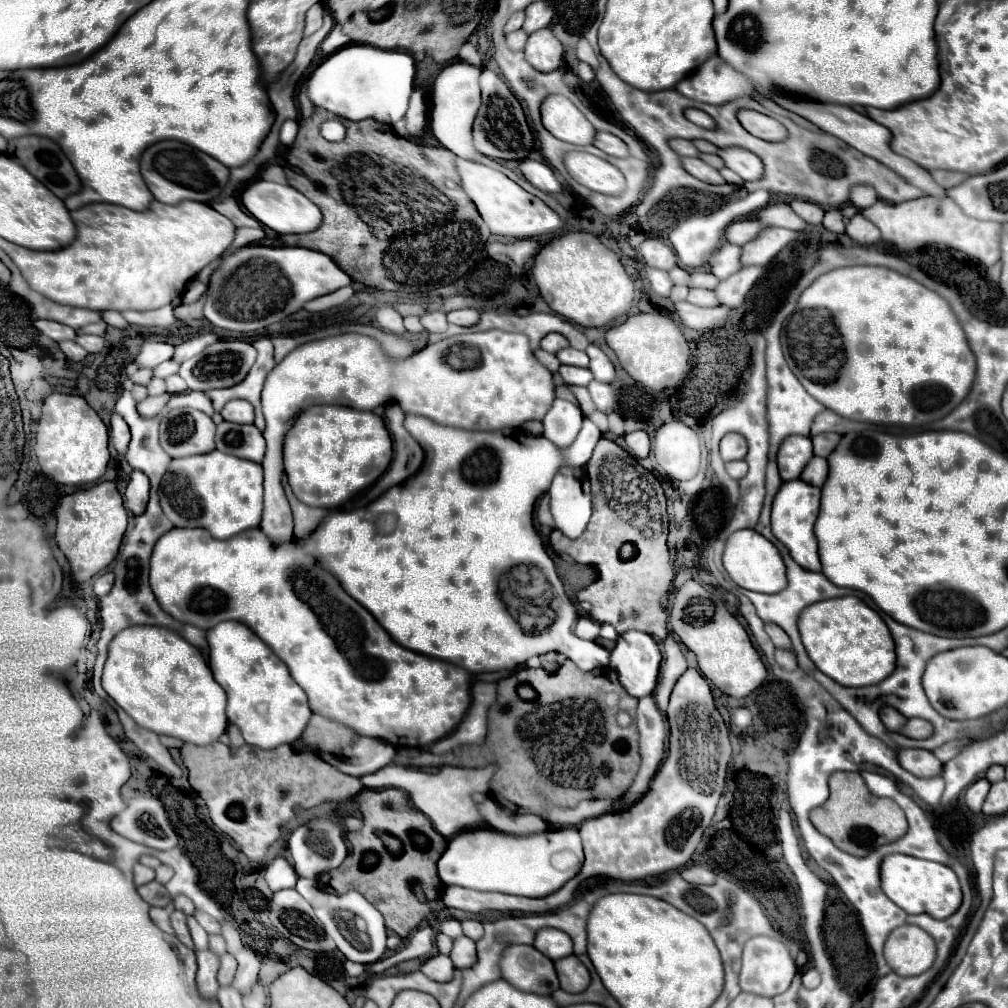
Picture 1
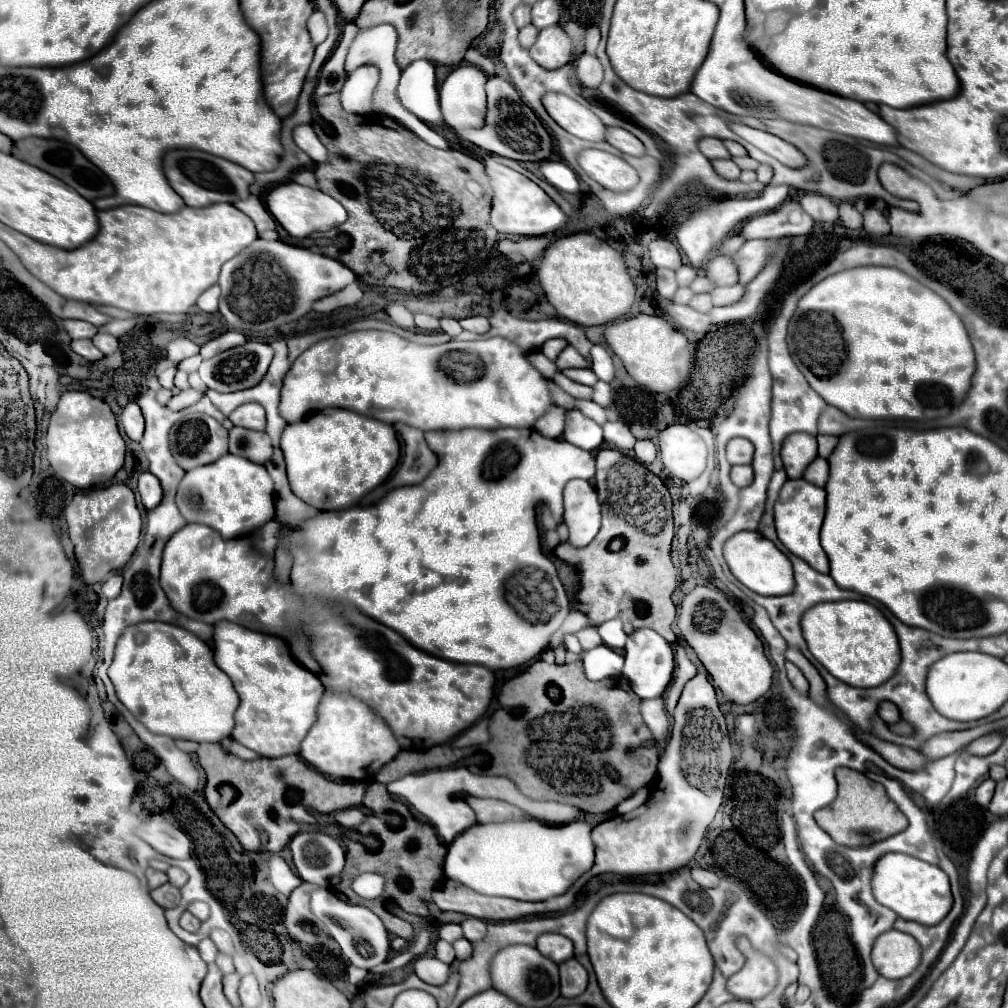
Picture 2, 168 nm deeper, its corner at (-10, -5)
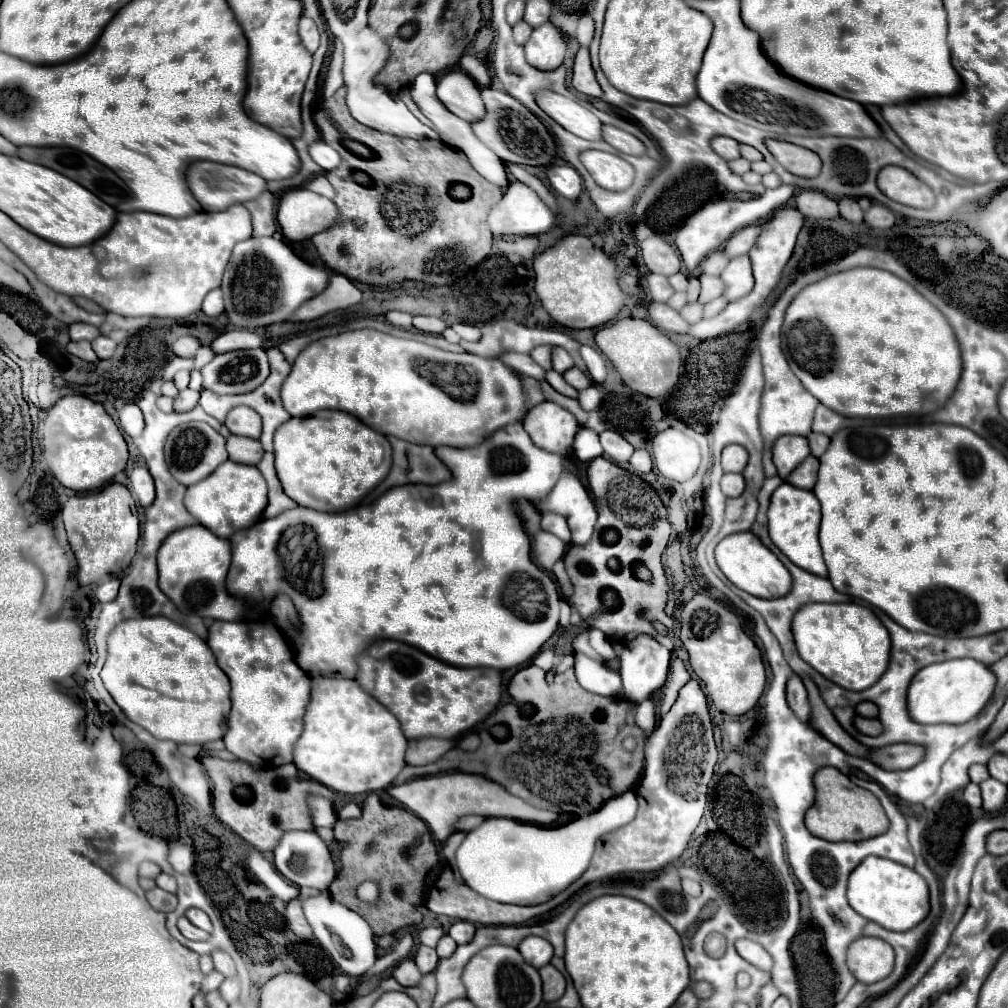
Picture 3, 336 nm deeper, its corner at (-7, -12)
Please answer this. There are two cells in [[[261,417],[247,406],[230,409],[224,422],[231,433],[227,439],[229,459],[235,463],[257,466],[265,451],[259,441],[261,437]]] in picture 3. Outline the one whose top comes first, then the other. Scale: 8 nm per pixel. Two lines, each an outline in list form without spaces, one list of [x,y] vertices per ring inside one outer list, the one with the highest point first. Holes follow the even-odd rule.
[[[236,406],[230,409],[224,424],[233,435],[259,440],[262,433],[261,421],[260,415],[253,409],[247,406]]]
[[[233,435],[227,439],[229,459],[235,463],[257,466],[265,451],[258,439]]]

